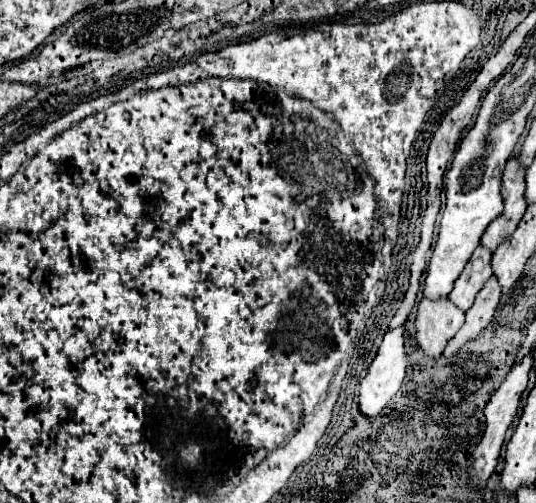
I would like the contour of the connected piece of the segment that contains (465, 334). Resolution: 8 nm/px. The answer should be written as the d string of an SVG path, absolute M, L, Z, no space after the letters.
M491 276L485 286L479 290L479 294L475 296L473 306L467 310L467 318L465 324L461 326L461 330L455 334L455 338L449 340L447 348L443 354L455 354L457 348L461 348L461 344L465 344L467 340L475 338L479 332L483 332L487 328L487 324L493 320L495 308L499 304L501 298L501 286L497 282L495 276Z

